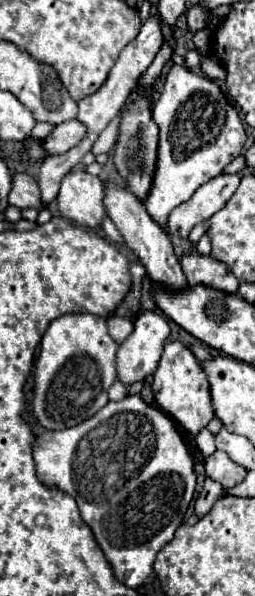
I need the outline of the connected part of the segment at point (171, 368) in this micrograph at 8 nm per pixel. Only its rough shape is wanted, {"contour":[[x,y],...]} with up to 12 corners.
{"contour":[[181,341],[153,373],[157,405],[189,435],[213,419],[207,379]]}

